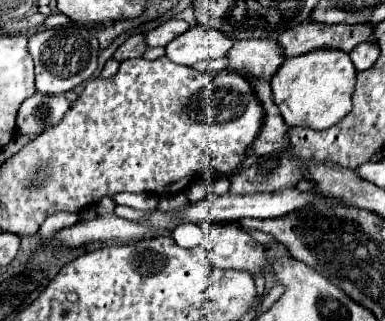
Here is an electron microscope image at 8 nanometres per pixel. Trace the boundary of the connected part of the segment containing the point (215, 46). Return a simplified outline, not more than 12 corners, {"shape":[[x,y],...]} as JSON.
{"shape":[[195,25],[165,47],[177,65],[225,57],[233,41]]}

